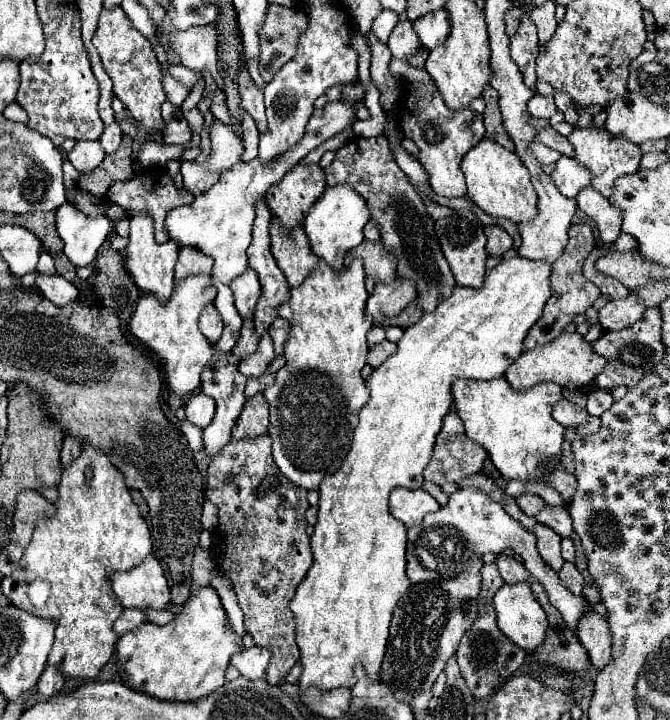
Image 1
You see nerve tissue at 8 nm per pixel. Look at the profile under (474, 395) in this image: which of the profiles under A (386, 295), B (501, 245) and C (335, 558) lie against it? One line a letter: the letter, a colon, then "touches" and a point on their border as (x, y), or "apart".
A: apart
B: apart
C: touches (471, 378)

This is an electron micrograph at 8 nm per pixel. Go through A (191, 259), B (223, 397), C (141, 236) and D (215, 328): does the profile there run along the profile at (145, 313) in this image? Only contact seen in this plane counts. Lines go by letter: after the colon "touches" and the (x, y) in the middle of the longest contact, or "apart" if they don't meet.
A: touches (192, 275)
B: touches (202, 371)
C: touches (157, 299)
D: touches (200, 329)

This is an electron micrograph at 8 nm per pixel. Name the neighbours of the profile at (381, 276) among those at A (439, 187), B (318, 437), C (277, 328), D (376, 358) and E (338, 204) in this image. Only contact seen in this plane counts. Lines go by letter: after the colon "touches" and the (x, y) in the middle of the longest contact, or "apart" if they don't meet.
A: apart
B: touches (362, 262)
C: apart
D: apart
E: touches (348, 251)

